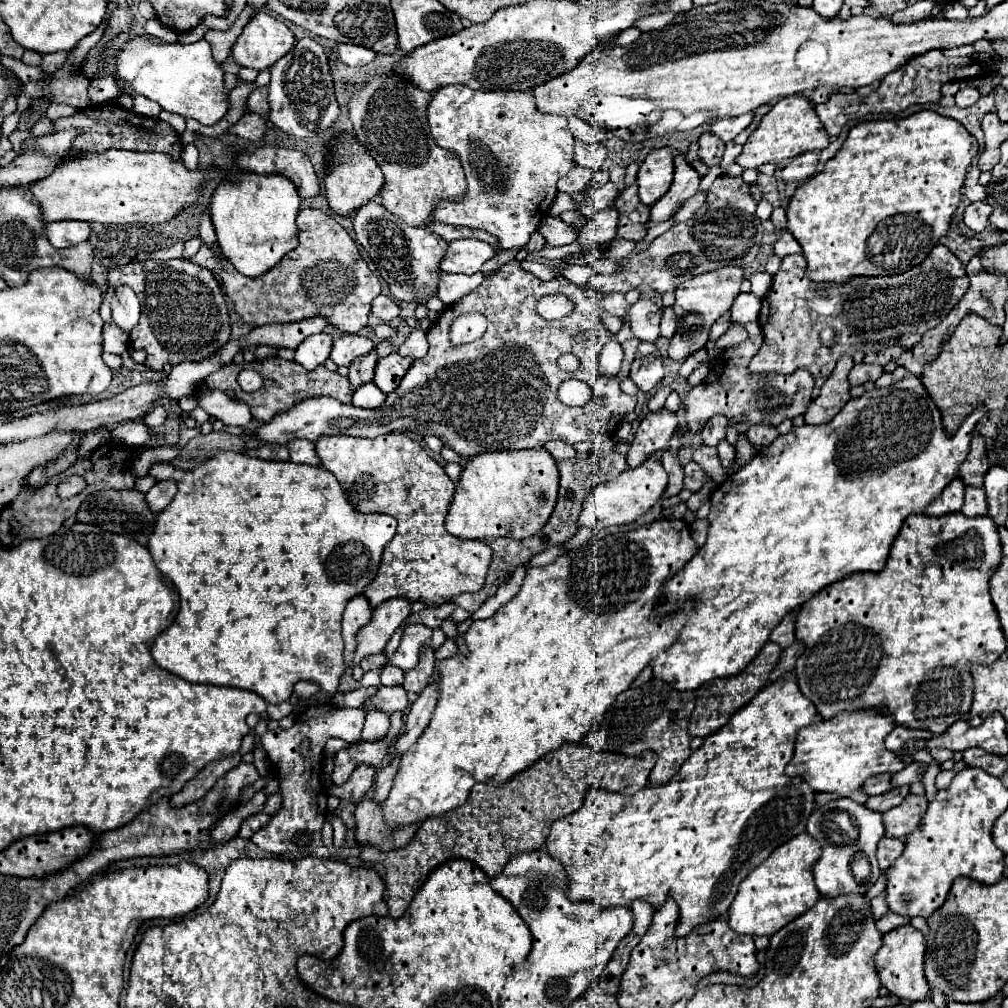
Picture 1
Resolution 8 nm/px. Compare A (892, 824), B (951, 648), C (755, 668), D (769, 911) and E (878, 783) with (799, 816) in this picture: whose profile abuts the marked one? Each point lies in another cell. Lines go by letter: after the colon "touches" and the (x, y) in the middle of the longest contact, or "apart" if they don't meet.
A: apart
B: touches (805, 695)
C: touches (735, 711)
D: touches (760, 864)
E: apart

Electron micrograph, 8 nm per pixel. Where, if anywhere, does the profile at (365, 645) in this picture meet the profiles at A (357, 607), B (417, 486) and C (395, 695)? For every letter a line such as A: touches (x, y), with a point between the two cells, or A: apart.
A: touches (357, 631)
B: touches (392, 598)
C: apart

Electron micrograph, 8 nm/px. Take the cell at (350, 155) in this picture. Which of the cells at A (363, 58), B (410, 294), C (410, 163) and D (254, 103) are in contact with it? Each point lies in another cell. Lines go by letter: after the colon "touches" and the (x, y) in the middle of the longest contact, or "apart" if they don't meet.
A: apart
B: touches (363, 204)
C: touches (375, 162)
D: apart

